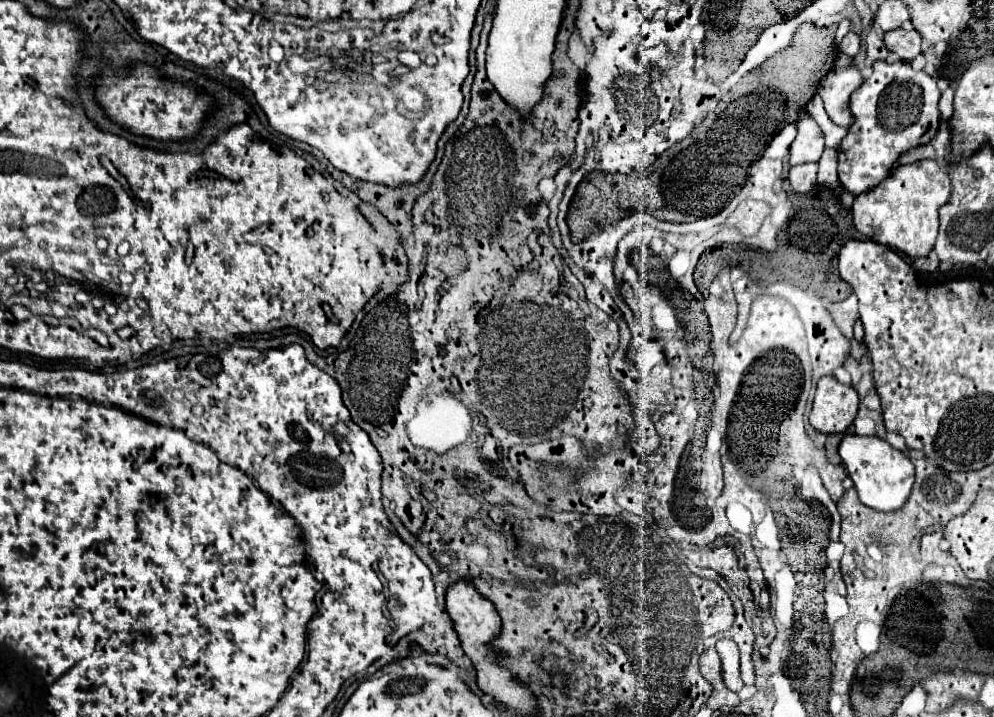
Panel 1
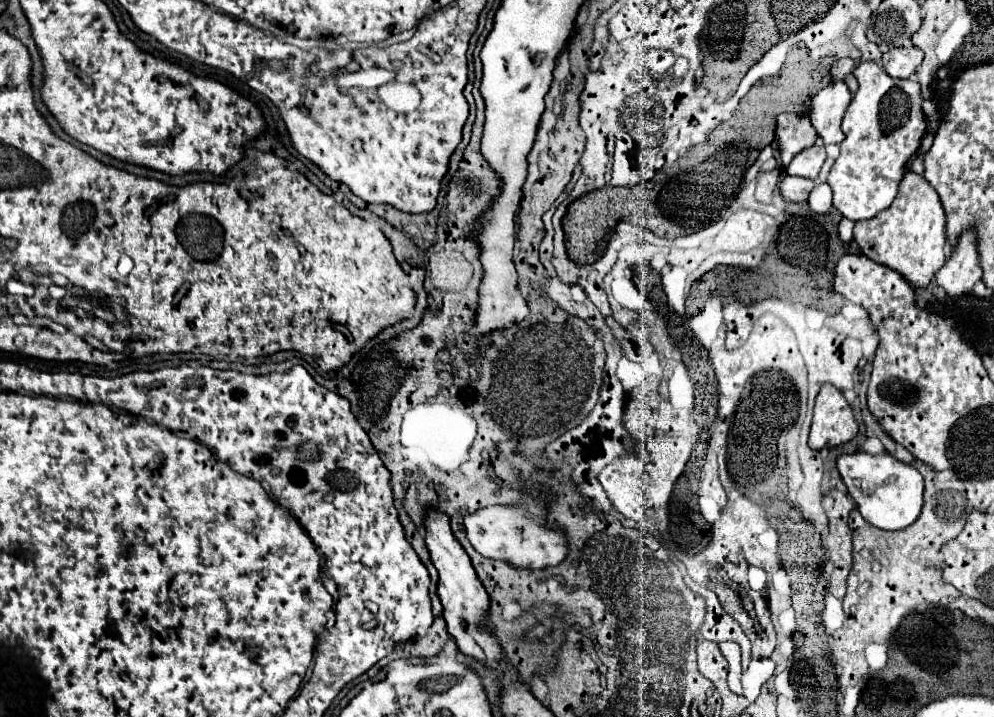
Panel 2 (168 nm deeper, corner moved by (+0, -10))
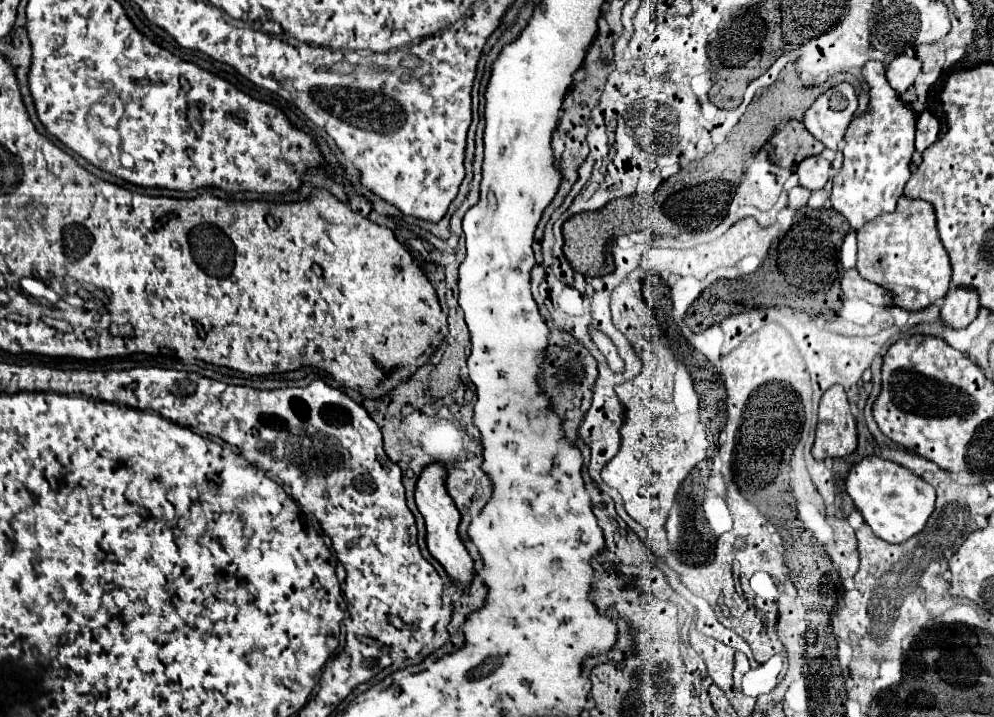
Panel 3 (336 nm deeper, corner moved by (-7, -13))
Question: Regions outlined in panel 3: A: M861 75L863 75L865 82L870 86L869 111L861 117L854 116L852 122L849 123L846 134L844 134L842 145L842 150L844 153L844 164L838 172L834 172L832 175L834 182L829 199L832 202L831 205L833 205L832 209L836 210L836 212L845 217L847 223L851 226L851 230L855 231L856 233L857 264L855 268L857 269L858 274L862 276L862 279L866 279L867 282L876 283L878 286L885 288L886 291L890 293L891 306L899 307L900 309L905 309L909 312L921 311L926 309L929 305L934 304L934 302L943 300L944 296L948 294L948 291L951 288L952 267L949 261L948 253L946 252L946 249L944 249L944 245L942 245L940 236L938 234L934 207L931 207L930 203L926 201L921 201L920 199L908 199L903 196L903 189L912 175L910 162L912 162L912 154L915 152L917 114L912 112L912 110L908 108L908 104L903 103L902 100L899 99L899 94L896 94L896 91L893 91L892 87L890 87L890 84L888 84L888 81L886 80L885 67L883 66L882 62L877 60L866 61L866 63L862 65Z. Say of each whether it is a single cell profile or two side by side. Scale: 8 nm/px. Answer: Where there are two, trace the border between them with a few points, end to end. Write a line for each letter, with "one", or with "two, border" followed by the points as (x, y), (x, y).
A: two, border (903, 196), (897, 201), (893, 211), (880, 213), (854, 230)

